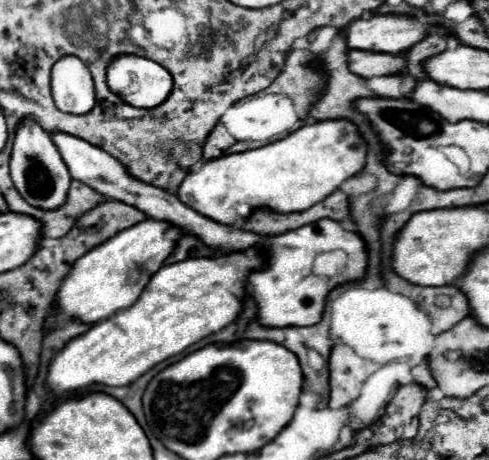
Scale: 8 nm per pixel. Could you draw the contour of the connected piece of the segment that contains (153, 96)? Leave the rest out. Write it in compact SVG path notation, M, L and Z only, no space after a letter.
M125 54L125 56L115 56L109 62L109 66L107 66L107 84L109 84L109 90L115 92L117 96L121 96L127 104L131 104L135 108L155 108L171 92L173 78L161 64L157 64L149 58Z

